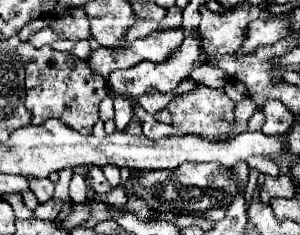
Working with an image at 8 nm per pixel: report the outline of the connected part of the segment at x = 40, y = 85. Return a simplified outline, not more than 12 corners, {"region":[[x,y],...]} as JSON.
{"region":[[21,43],[25,107],[83,135],[107,81],[85,59]]}

